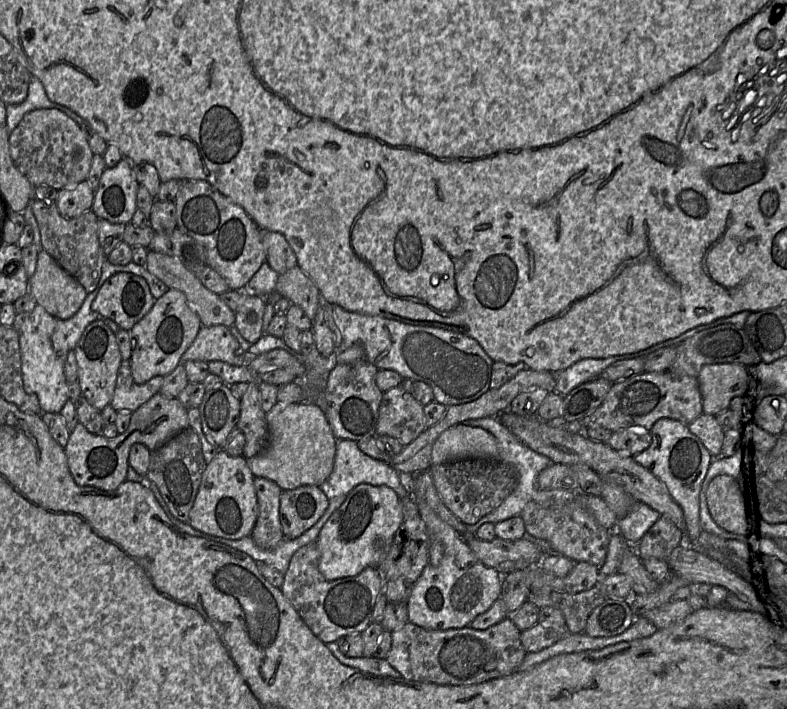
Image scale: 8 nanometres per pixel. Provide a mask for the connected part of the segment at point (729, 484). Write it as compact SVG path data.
M717 476L711 480L705 500L708 512L718 527L740 536L758 533L755 514L738 498L732 478Z

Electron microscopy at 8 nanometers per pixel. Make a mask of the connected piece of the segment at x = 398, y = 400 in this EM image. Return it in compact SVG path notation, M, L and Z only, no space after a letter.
M401 385L383 393L376 424L377 436L390 436L402 446L413 442L425 429L424 406Z

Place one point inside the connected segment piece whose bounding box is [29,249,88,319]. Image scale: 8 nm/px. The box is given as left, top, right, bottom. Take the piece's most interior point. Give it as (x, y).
(61, 295)

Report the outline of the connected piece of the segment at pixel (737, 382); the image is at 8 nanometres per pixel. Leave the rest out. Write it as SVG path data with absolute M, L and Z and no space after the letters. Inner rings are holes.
M737 363L706 364L697 380L703 414L716 415L728 409L731 399L754 390L747 367Z

